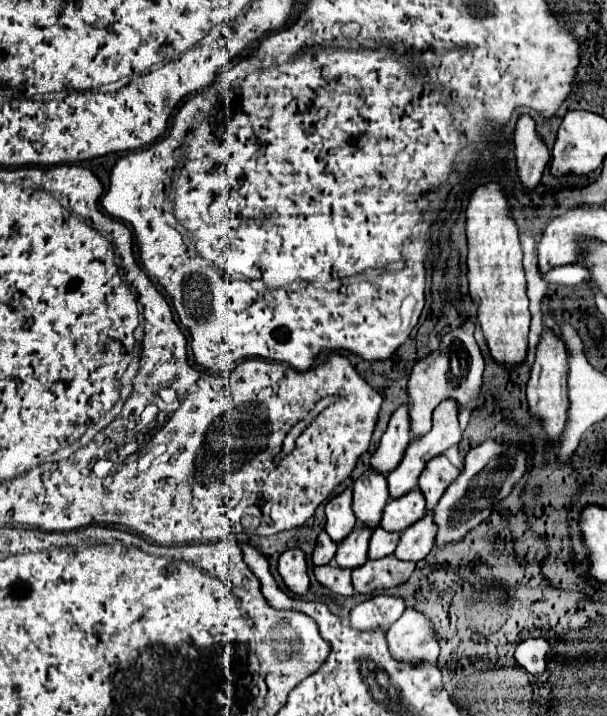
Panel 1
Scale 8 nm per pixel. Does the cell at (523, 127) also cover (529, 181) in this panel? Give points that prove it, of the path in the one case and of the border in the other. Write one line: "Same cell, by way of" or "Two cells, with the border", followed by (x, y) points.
Same cell, by way of (528, 161), (527, 181)

